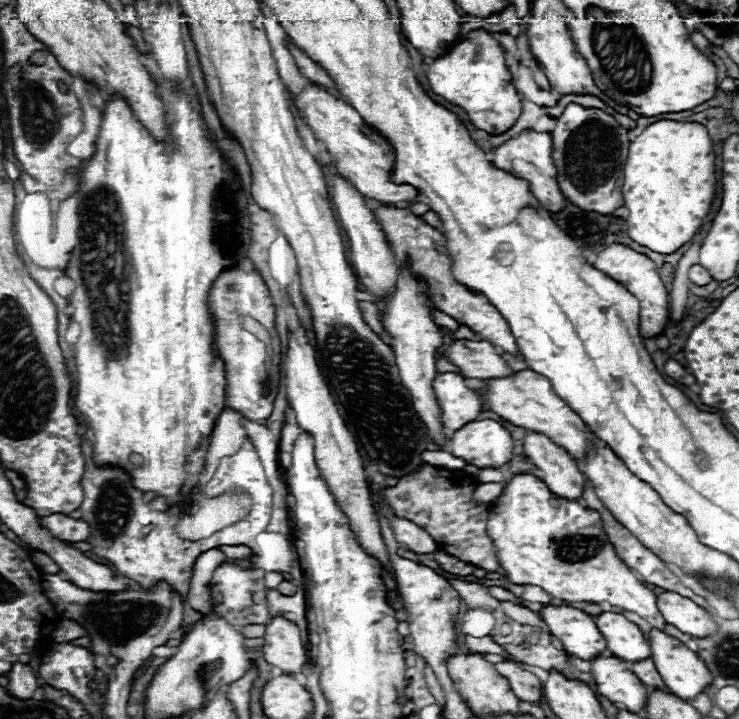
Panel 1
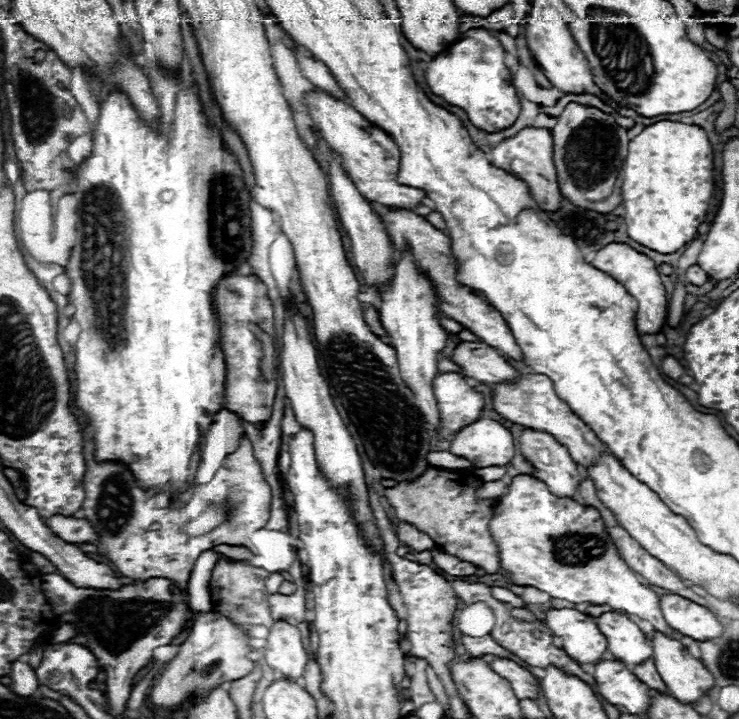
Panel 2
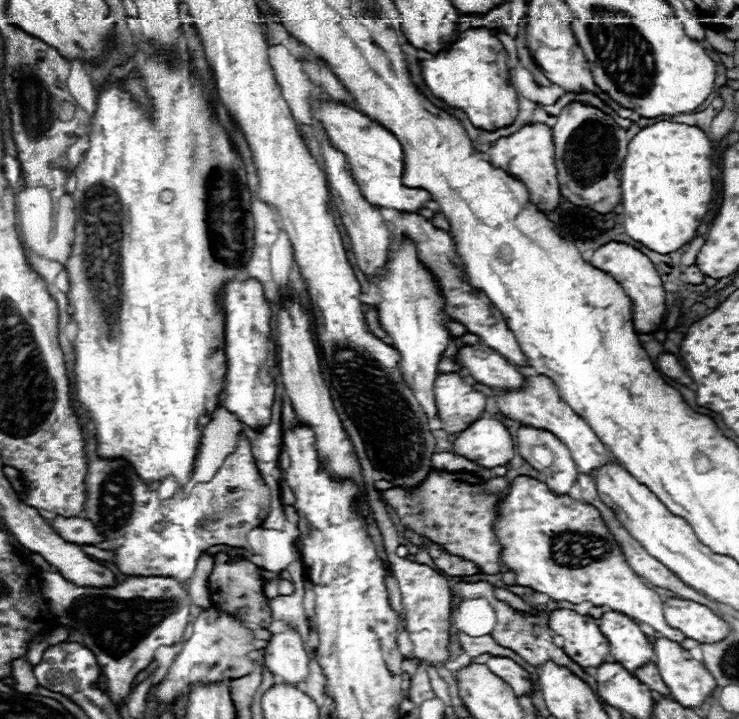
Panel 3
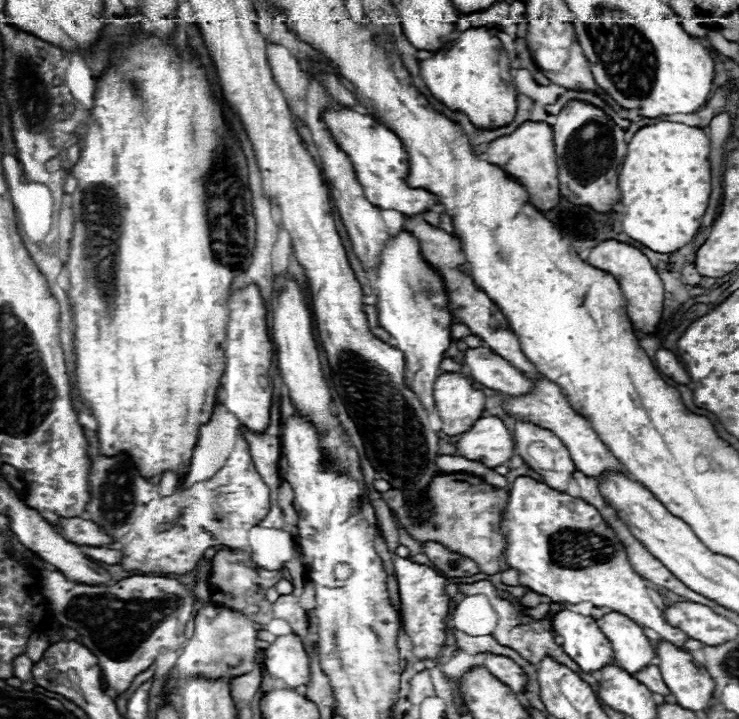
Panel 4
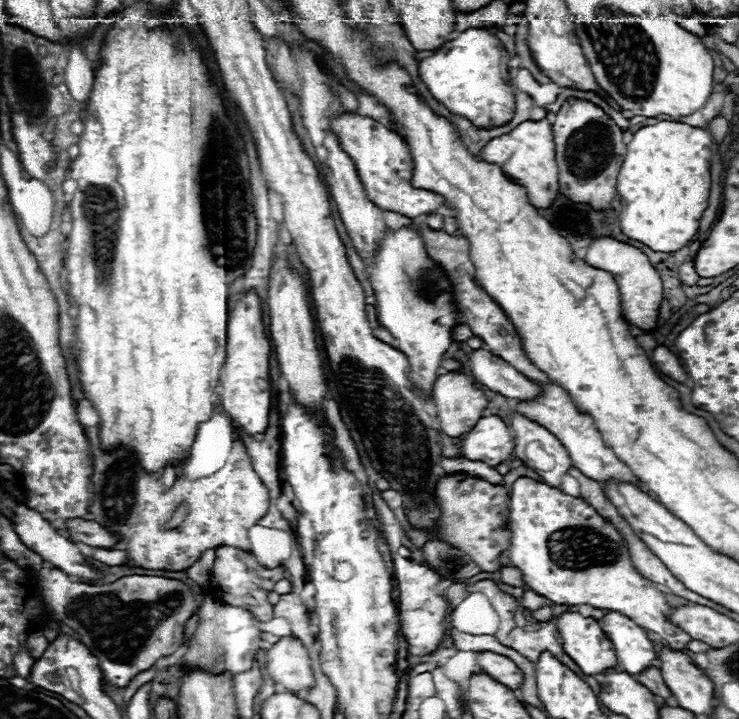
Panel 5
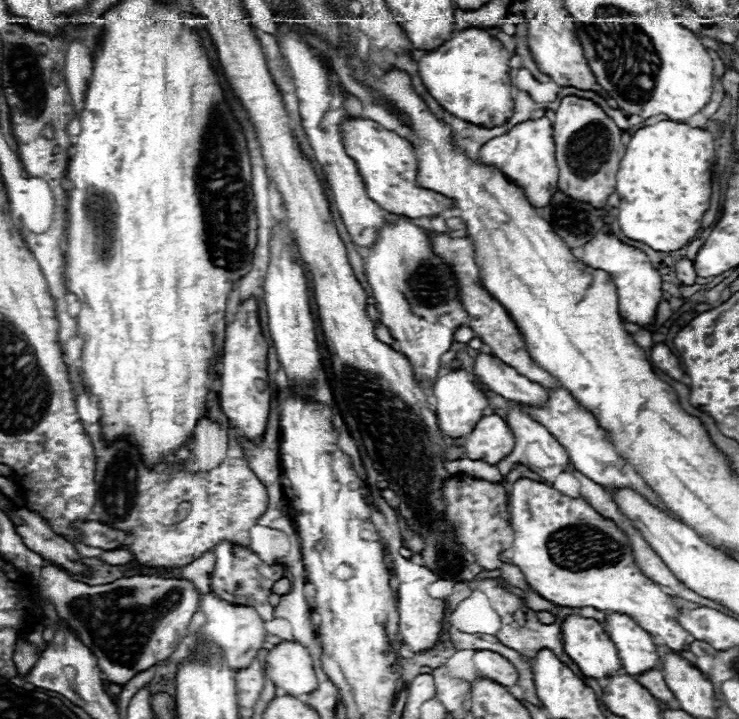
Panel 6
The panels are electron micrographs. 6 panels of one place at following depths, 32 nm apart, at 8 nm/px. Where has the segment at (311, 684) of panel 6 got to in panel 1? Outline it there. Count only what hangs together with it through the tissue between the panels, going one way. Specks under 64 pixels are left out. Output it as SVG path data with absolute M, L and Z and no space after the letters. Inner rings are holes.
M282 616L272 618L266 628L266 644L262 648L264 660L278 668L282 674L296 676L306 664L306 650L300 640L300 630L296 624Z

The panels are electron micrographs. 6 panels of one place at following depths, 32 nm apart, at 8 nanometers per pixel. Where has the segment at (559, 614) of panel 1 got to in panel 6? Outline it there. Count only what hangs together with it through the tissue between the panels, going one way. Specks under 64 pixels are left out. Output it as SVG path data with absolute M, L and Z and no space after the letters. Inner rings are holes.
M568 616L560 626L564 650L578 664L584 676L600 680L616 676L622 670L616 646L600 622L592 618Z

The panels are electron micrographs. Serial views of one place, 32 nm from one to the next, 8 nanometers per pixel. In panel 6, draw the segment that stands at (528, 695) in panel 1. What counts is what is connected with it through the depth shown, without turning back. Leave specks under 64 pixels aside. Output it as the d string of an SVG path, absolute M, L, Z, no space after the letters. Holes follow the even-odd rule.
M476 650L474 656L474 666L478 670L480 676L502 684L502 686L512 686L518 682L518 672L514 670L514 666L500 654L490 652L490 650Z

